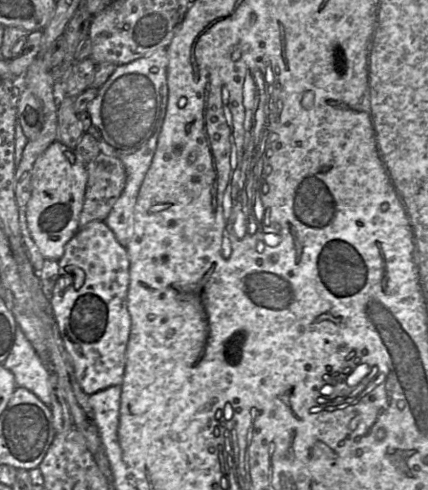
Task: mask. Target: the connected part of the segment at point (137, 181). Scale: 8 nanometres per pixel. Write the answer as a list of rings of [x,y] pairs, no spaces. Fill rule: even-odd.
[[[167,49],[118,65],[109,79],[98,89],[98,94],[87,107],[92,118],[89,133],[97,140],[102,153],[118,158],[127,175],[125,188],[104,222],[113,231],[117,241],[126,248],[133,234],[134,209],[138,193],[156,151],[158,137],[164,122],[168,104],[167,69],[169,57]]]

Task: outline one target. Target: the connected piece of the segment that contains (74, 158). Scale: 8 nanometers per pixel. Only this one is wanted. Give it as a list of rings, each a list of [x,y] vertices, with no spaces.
[[[60,141],[53,142],[37,159],[26,215],[31,237],[45,259],[60,260],[66,244],[78,231],[87,180],[87,165],[81,156]]]

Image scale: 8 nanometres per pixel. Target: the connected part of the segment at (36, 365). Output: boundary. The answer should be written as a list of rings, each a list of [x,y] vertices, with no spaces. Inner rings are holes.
[[[18,326],[13,345],[3,366],[13,373],[17,386],[30,390],[43,403],[50,405],[52,372],[42,362]]]

